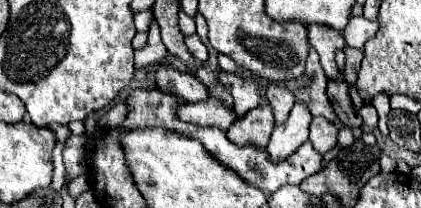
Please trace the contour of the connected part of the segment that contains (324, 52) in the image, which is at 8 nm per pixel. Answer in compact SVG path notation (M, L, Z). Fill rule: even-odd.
M308 26L308 40L310 40L310 46L314 46L314 50L320 54L320 64L326 72L326 76L332 80L332 78L340 78L340 70L336 66L336 60L334 60L334 52L338 48L344 48L346 42L344 38L336 32L336 30L330 30L326 26Z

